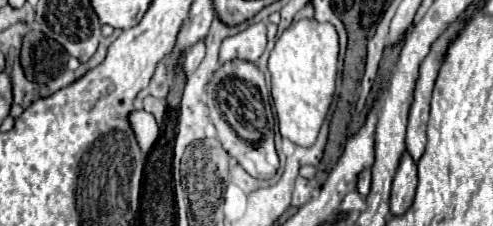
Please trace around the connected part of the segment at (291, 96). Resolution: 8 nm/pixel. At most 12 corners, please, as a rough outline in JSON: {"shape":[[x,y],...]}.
{"shape":[[291,24],[269,56],[279,132],[311,146],[333,102],[331,24]]}

